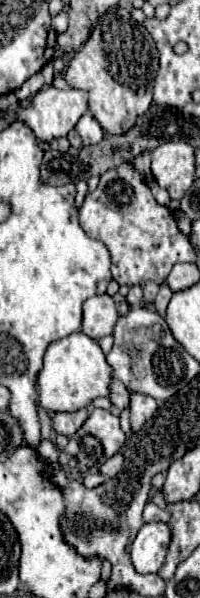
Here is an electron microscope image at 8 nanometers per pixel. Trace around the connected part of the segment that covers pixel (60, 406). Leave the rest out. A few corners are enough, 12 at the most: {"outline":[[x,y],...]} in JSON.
{"outline":[[75,332],[45,352],[37,378],[47,412],[109,396],[113,368]]}

